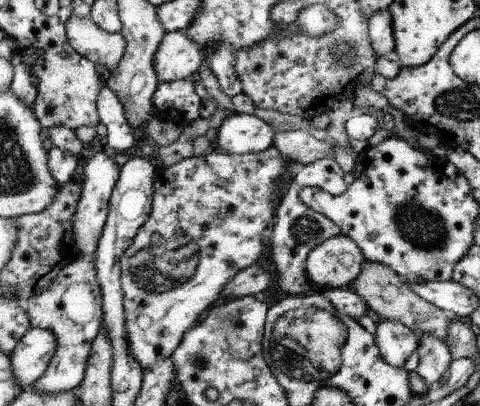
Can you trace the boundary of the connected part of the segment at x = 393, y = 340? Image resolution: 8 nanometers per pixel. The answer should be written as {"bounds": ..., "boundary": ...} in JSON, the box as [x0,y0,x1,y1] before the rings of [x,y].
{"bounds":[375,319,417,368],"boundary":[[[380,319],[375,329],[377,345],[380,346],[381,354],[389,365],[403,368],[409,355],[417,349],[417,337],[413,335],[414,330],[398,321]]]}

